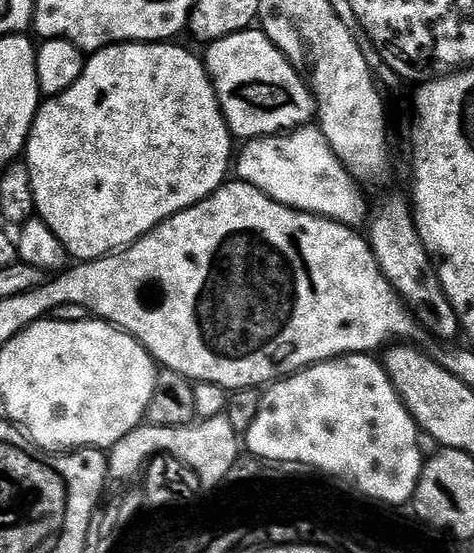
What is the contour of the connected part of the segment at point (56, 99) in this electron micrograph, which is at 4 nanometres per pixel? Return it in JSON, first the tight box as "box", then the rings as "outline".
{"box":[24,42,236,261],"outline":[[[174,42],[109,44],[87,59],[80,78],[68,92],[49,97],[38,109],[34,125],[30,127],[30,137],[27,139],[24,153],[24,163],[32,174],[34,206],[37,215],[51,228],[53,234],[56,234],[56,238],[63,243],[75,261],[100,260],[103,256],[129,248],[170,216],[199,204],[201,200],[207,200],[217,188],[227,183],[229,176],[226,175],[229,172],[231,174],[232,161],[236,156],[235,137],[222,117],[222,110],[218,106],[214,87],[210,84],[210,76],[206,73],[203,57],[193,56],[188,49],[177,48],[176,45]]]}

